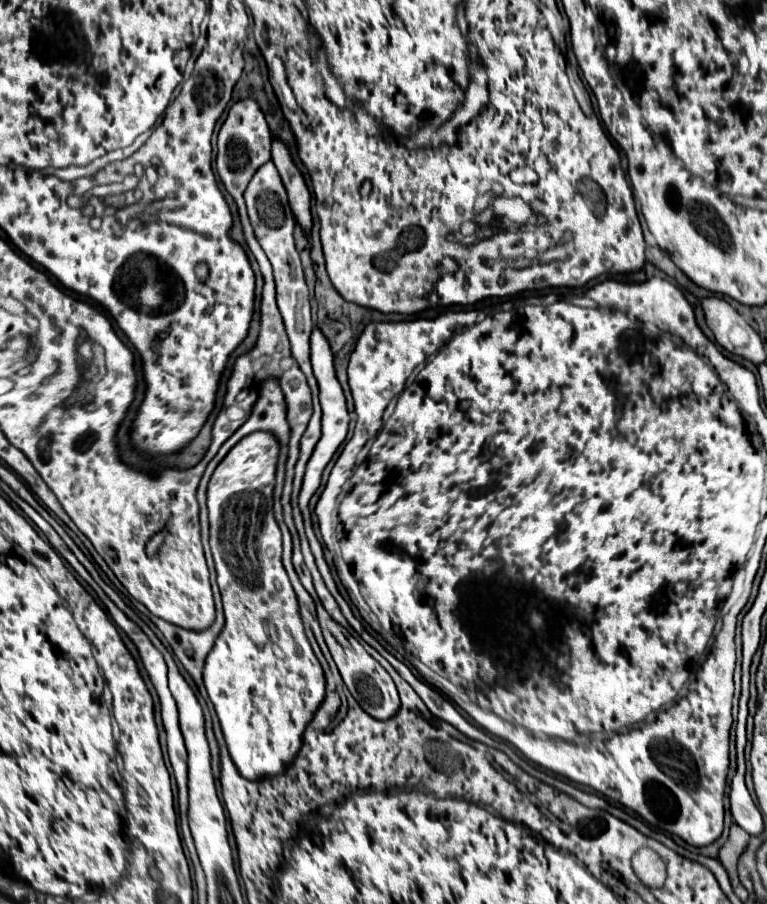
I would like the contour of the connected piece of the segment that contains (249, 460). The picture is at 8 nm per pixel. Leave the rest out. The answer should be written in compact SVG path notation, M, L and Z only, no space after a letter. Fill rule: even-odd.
M258 430L244 436L218 464L208 482L208 514L210 514L210 546L222 592L226 626L214 642L204 662L204 686L218 714L224 740L232 762L242 778L260 782L266 776L282 776L296 760L306 726L326 698L324 670L310 646L300 616L300 604L290 578L282 566L282 532L272 510L272 488L276 482L276 464L280 442L272 432ZM274 644L282 654L274 654Z

